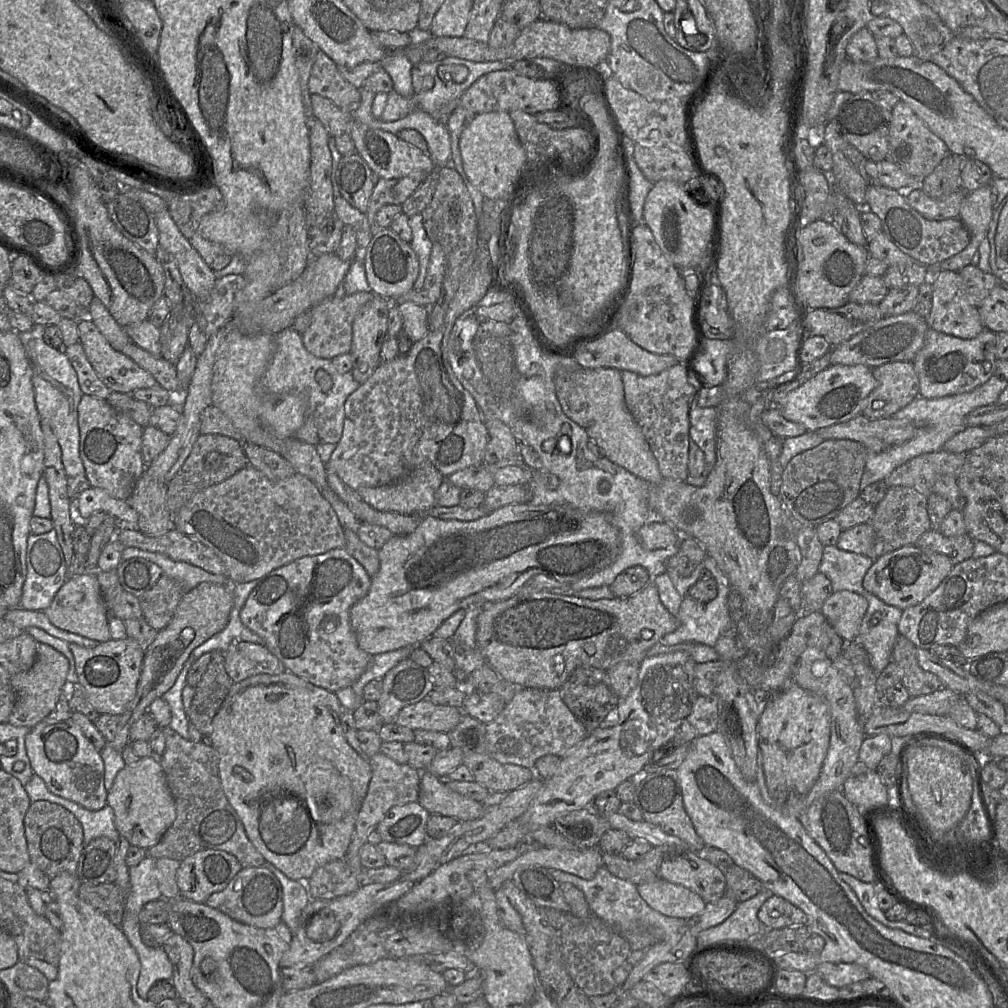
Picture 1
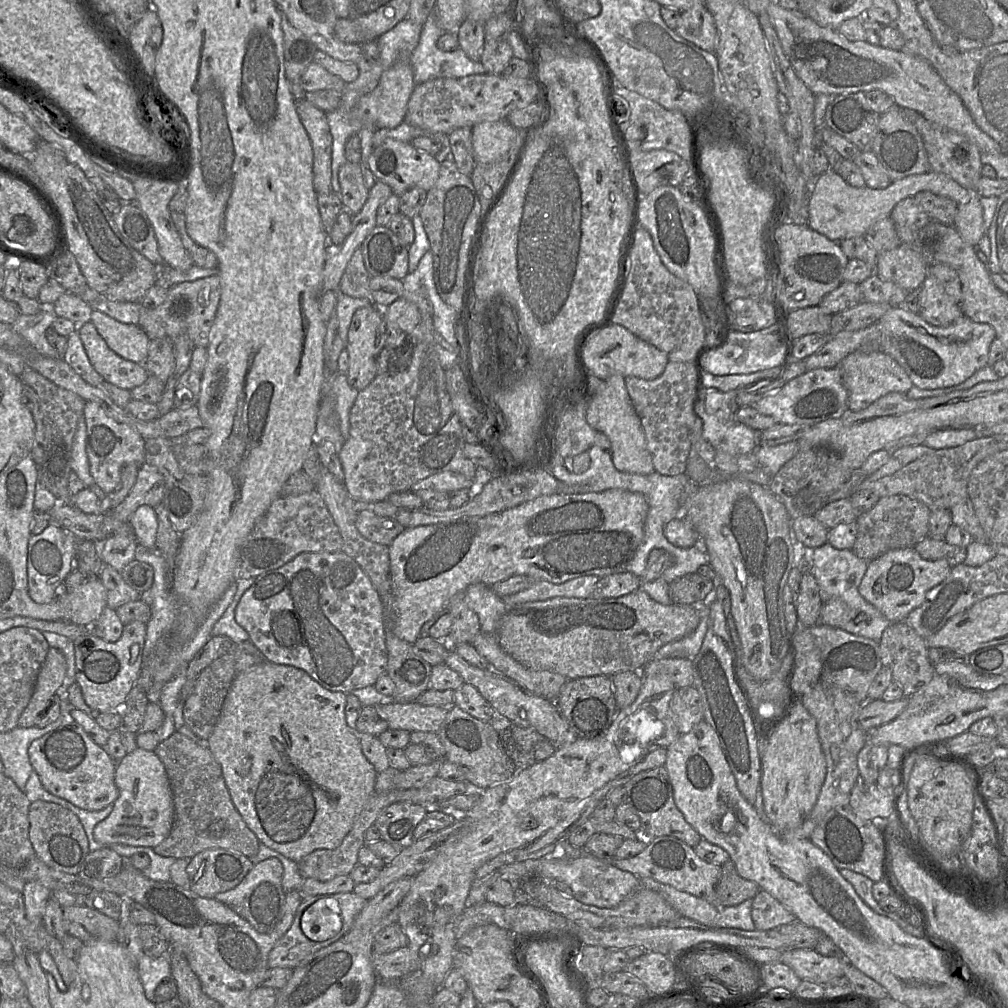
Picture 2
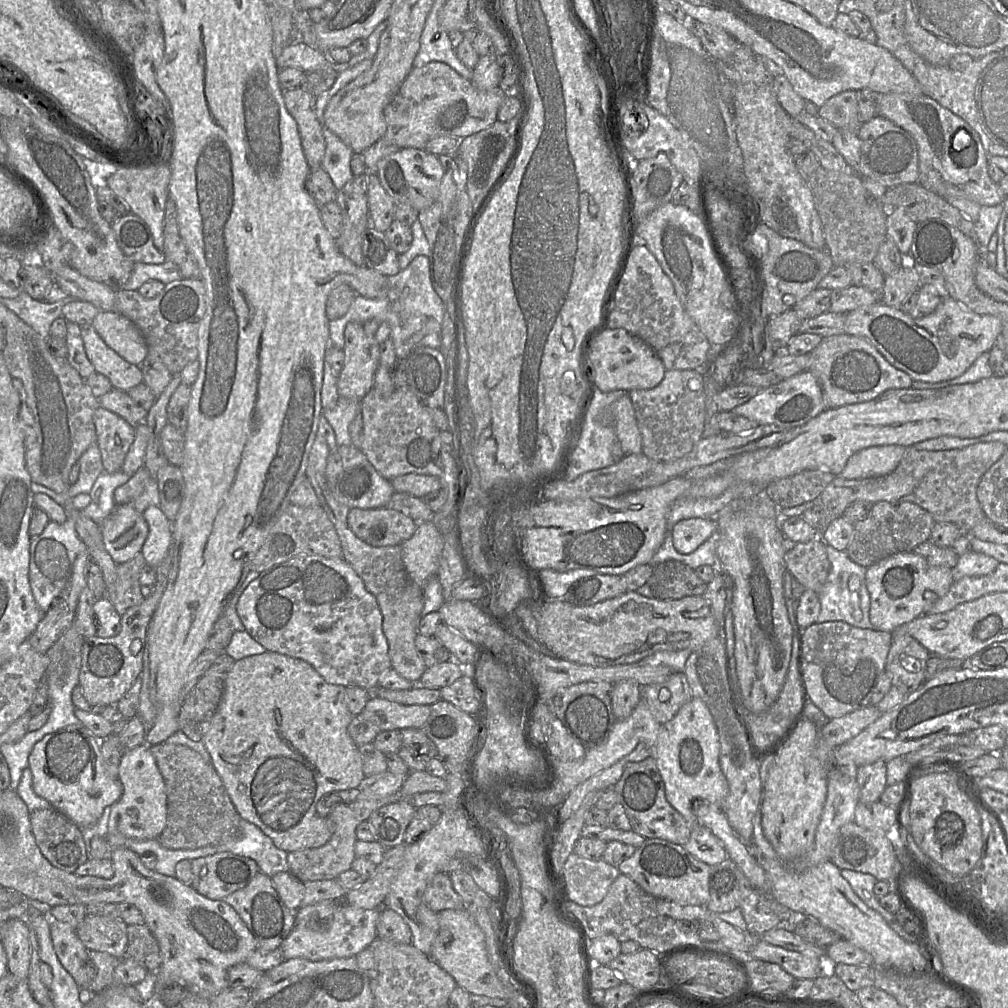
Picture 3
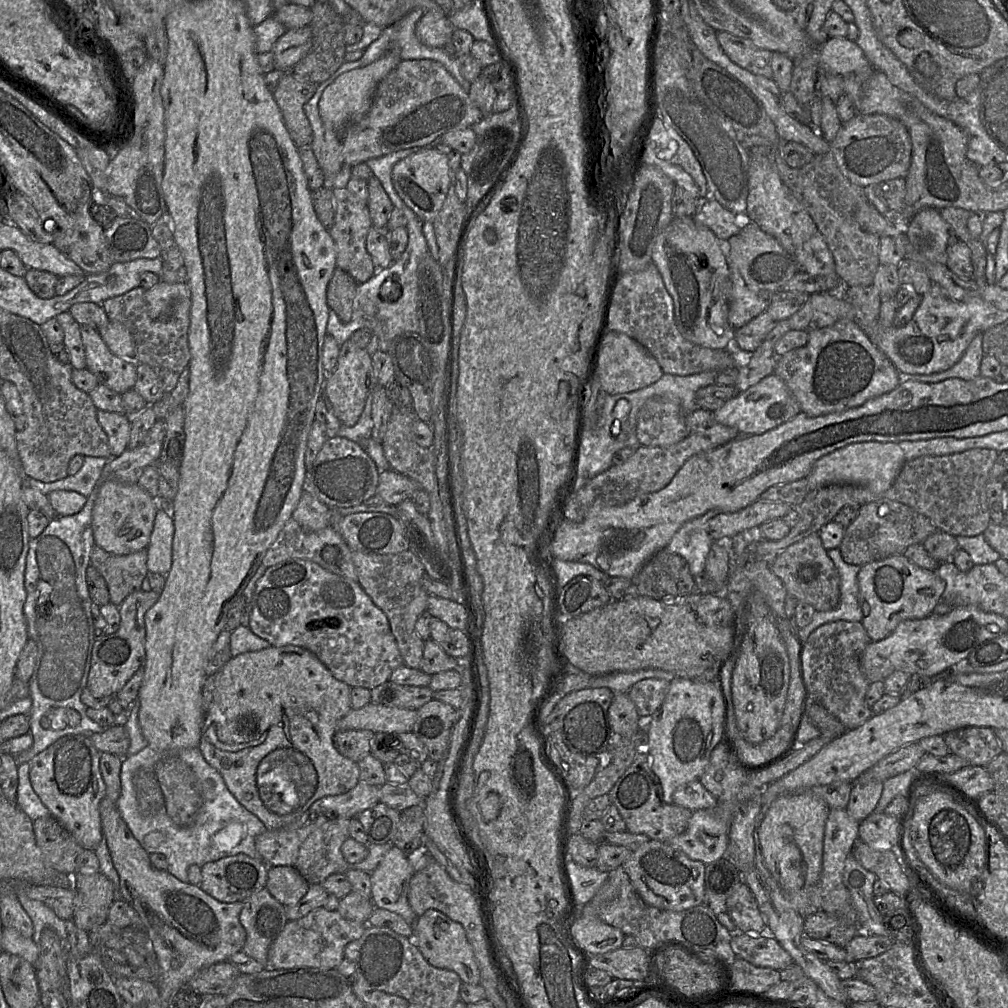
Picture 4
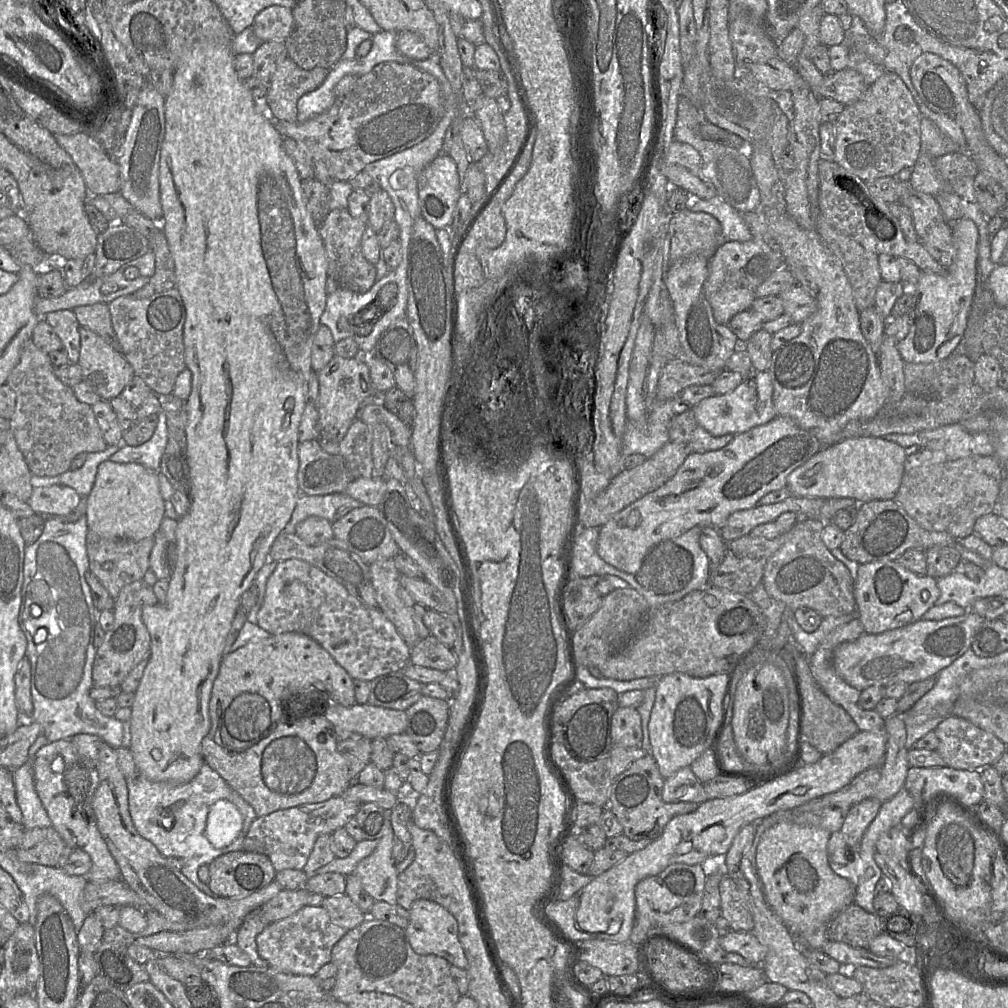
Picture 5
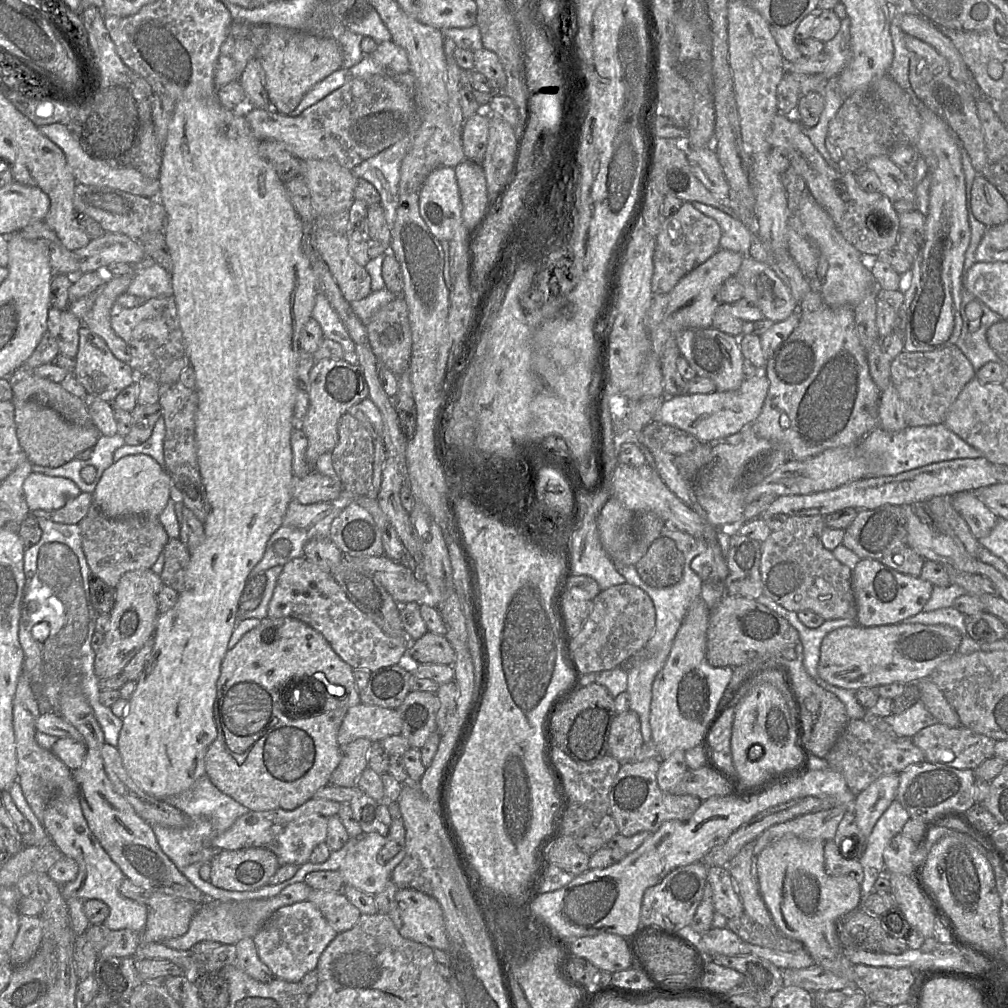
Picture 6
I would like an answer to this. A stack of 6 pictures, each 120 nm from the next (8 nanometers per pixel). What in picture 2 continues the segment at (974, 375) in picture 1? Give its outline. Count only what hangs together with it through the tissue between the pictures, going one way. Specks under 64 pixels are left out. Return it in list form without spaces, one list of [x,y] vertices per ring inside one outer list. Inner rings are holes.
[[[901,306],[891,307],[877,322],[881,324],[881,352],[896,360],[920,389],[939,389],[961,384],[988,365],[990,345],[996,338],[992,326],[973,322],[963,315],[947,327],[933,326],[919,314]]]

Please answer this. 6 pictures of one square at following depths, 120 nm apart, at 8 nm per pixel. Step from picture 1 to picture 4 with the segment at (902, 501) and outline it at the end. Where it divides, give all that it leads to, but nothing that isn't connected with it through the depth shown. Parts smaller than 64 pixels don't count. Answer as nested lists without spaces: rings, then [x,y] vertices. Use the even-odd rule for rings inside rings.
[[[880,499],[859,507],[857,517],[844,530],[838,549],[846,563],[863,566],[902,554],[907,547],[923,543],[937,530],[929,518],[910,506],[889,499]]]

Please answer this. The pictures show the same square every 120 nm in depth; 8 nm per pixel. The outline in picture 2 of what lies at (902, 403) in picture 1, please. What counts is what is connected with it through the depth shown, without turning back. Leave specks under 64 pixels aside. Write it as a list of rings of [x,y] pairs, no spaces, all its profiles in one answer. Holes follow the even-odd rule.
[[[883,352],[851,353],[839,363],[837,368],[848,391],[848,407],[852,411],[865,409],[891,392],[906,394],[913,386],[910,377],[899,363]]]

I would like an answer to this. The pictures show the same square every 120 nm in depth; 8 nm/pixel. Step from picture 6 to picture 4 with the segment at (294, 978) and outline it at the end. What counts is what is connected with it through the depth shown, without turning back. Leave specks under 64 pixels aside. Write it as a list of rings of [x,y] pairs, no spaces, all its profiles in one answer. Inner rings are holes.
[[[316,908],[305,916],[289,920],[268,950],[267,969],[300,967],[336,968],[345,958],[345,946],[362,936],[367,923],[344,918],[337,910]]]

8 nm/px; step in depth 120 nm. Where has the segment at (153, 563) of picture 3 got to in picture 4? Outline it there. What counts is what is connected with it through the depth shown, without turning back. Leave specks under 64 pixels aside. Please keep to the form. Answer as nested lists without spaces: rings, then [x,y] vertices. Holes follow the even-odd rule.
[[[158,509],[147,547],[148,571],[166,576],[172,565],[174,524],[171,516]]]

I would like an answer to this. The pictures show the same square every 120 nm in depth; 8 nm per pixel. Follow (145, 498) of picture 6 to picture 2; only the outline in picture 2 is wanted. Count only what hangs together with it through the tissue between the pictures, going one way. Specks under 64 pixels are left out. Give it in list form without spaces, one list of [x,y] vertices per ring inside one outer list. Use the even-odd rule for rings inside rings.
[[[116,534],[108,537],[99,547],[103,563],[121,571],[135,559],[138,541],[134,534]]]

